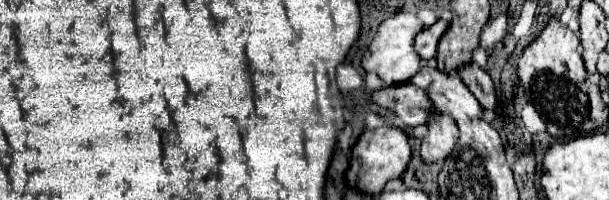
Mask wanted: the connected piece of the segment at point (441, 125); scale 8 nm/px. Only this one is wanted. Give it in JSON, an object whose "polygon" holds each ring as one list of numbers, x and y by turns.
{"polygon":[[438,114,434,122,428,126,428,134,422,140,422,160,426,164,434,162,444,162,448,152,454,150,456,138,458,138,458,126,450,116]]}

